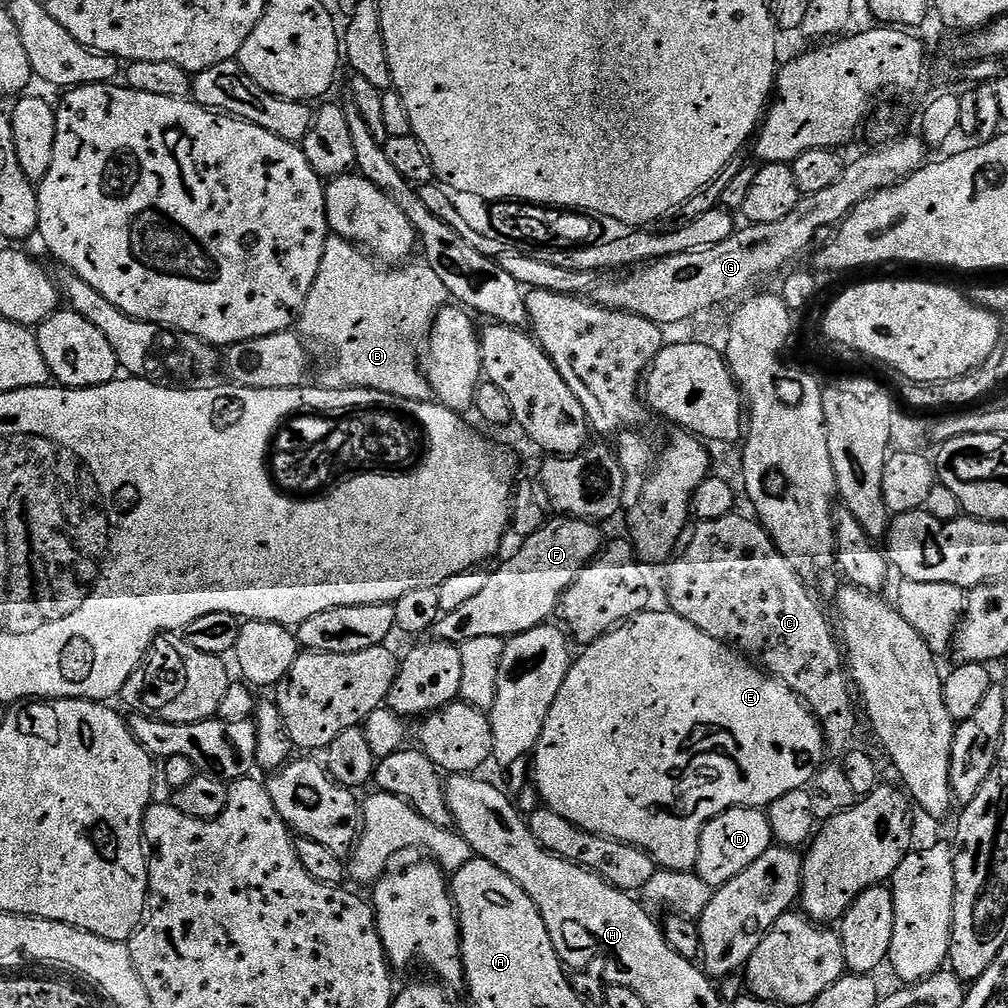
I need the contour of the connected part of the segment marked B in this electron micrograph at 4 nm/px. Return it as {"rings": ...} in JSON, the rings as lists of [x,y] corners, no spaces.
{"rings":[[[329,235],[322,250],[318,276],[314,278],[314,286],[310,286],[310,294],[306,294],[304,307],[298,313],[299,335],[307,338],[313,345],[320,344],[325,358],[328,359],[328,369],[318,380],[319,387],[365,388],[378,390],[382,394],[394,394],[407,400],[427,400],[432,396],[432,388],[418,363],[416,344],[425,343],[436,315],[449,303],[448,291],[446,286],[442,286],[438,274],[430,270],[423,258],[413,259],[399,270],[389,271],[392,272],[389,276],[379,272],[375,266],[377,267],[357,245],[338,235]]]}

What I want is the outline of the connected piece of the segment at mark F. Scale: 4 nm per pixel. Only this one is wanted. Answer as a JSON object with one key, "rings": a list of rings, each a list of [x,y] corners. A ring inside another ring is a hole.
{"rings":[[[575,518],[549,519],[505,564],[491,569],[486,586],[459,610],[443,613],[431,630],[437,640],[460,645],[470,638],[510,637],[549,623],[557,615],[560,596],[580,571],[600,555],[602,539],[595,523]]]}

